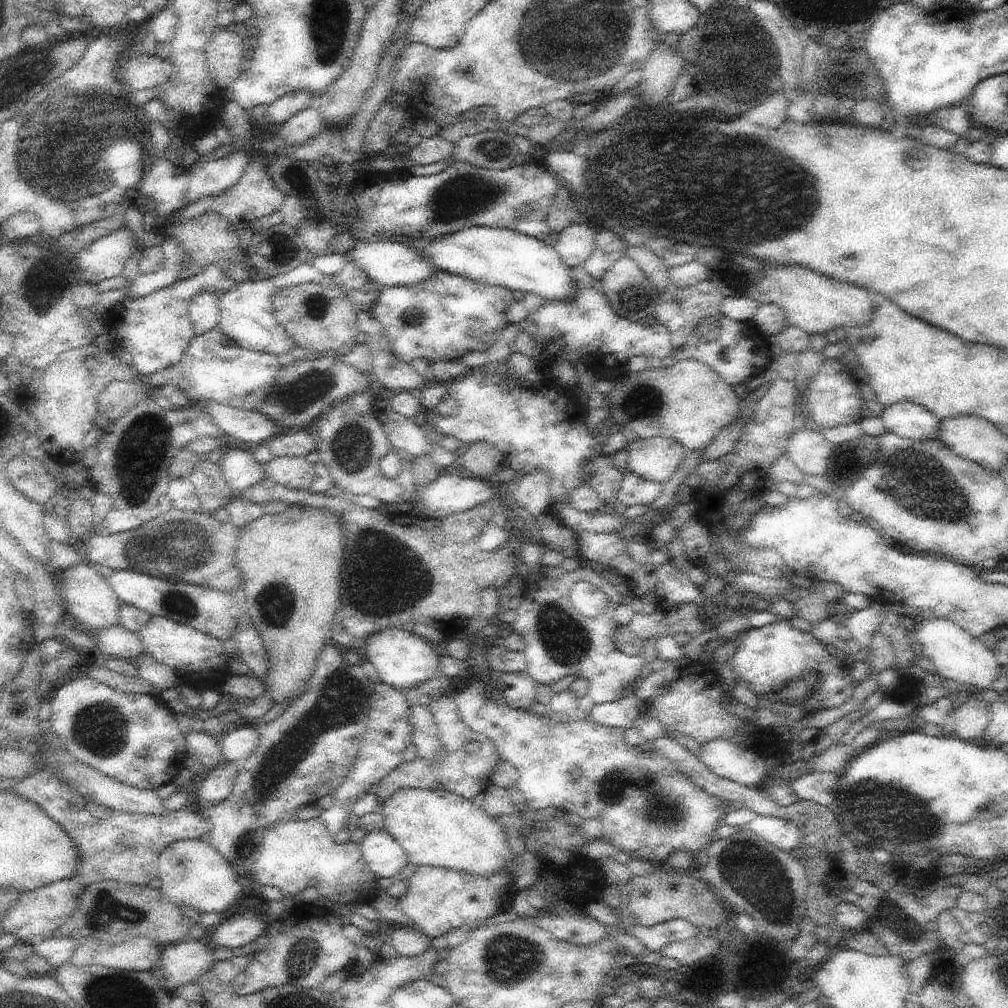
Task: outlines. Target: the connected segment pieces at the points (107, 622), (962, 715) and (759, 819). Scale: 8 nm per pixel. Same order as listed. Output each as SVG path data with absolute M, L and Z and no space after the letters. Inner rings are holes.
M89 561L64 569L56 584L67 606L67 614L76 618L79 626L93 632L119 623L121 602L118 595L110 588L107 579L100 575Z
M974 696L963 698L963 703L955 709L955 736L965 741L979 742L992 720L990 702Z
M758 815L748 826L760 838L786 852L797 848L801 841L800 829L788 819Z

